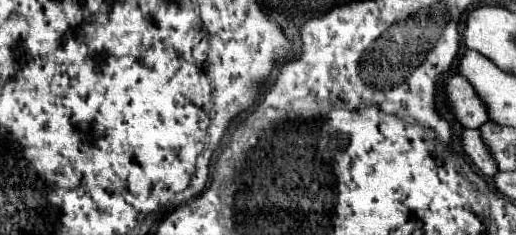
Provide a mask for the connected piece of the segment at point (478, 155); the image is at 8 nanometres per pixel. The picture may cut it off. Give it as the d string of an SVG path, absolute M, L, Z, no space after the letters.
M466 129L466 131L462 133L462 149L464 149L464 153L472 159L472 163L474 163L484 175L492 177L492 175L498 171L492 155L488 153L486 145L484 145L482 139L480 139L478 129Z

